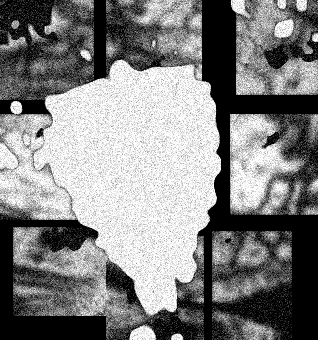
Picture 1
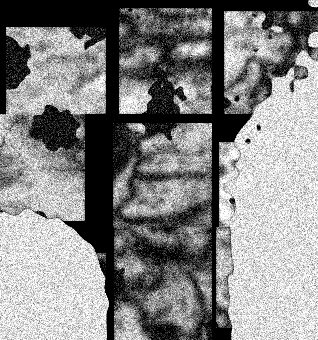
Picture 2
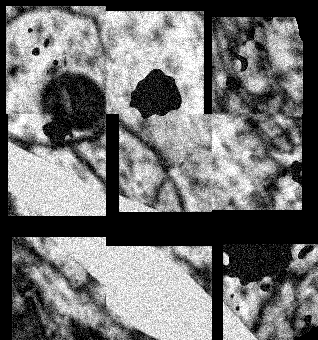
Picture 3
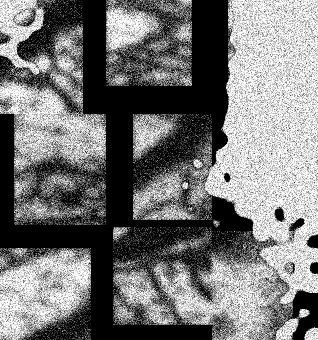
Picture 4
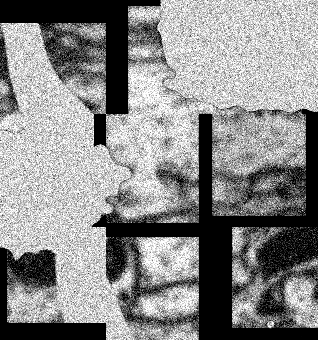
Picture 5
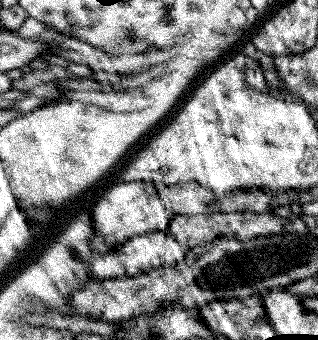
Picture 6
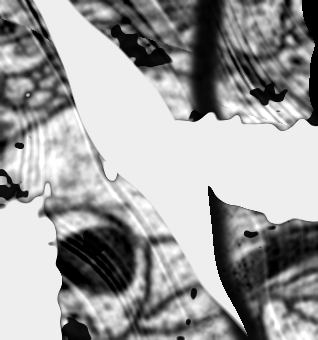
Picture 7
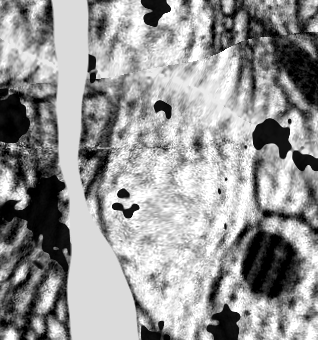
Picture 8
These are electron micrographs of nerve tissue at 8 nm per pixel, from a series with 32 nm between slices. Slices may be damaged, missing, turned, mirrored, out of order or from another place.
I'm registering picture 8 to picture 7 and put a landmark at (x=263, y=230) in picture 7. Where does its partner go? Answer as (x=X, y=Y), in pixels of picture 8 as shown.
(x=270, y=76)

